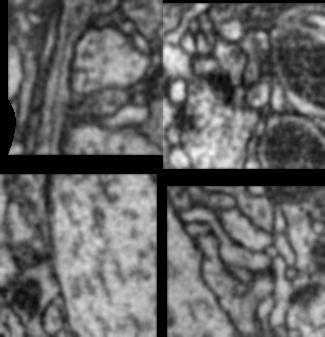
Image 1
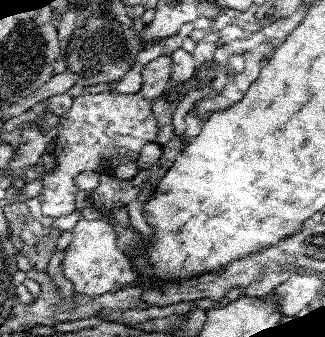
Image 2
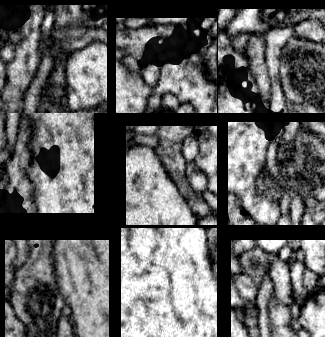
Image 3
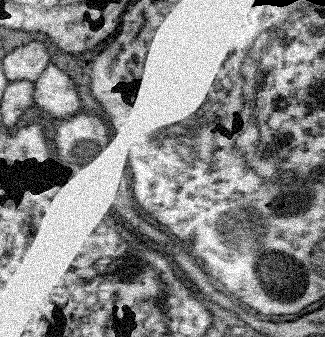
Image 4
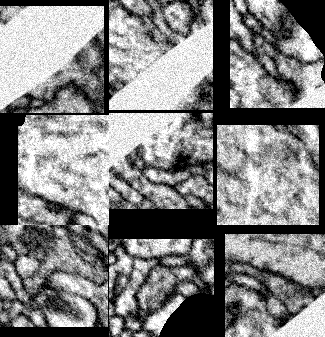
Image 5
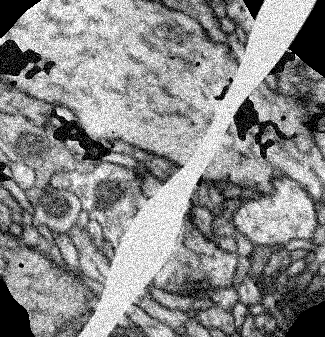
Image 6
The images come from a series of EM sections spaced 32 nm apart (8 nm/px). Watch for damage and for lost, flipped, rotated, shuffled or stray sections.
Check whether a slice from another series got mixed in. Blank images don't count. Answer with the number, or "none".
4

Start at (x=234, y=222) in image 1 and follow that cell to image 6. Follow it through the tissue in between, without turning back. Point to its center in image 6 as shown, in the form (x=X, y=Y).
(x=22, y=176)

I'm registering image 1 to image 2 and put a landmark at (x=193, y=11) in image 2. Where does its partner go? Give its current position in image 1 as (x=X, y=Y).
(x=304, y=269)

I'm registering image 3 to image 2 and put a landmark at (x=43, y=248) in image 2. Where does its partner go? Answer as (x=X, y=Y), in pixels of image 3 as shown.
(x=137, y=47)

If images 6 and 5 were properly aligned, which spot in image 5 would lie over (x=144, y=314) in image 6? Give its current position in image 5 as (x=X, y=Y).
(x=135, y=192)

